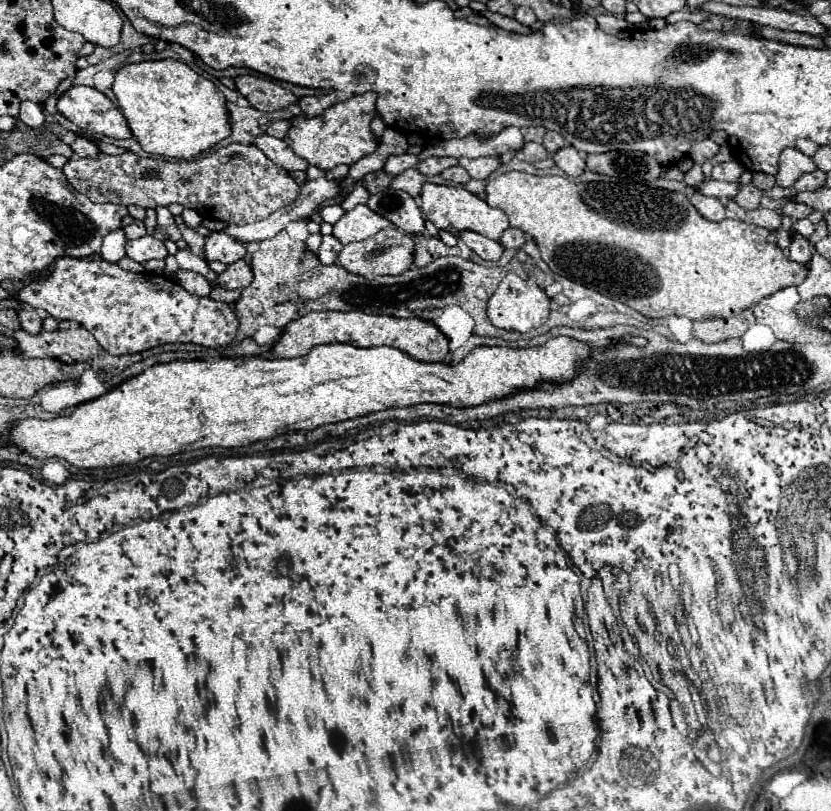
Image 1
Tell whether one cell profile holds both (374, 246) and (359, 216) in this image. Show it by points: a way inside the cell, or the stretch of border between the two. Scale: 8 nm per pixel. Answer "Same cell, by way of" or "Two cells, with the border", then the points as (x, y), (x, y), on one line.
Two cells, with the border (344, 245), (356, 241), (365, 241), (370, 237), (374, 237), (378, 231), (386, 227), (395, 226)

